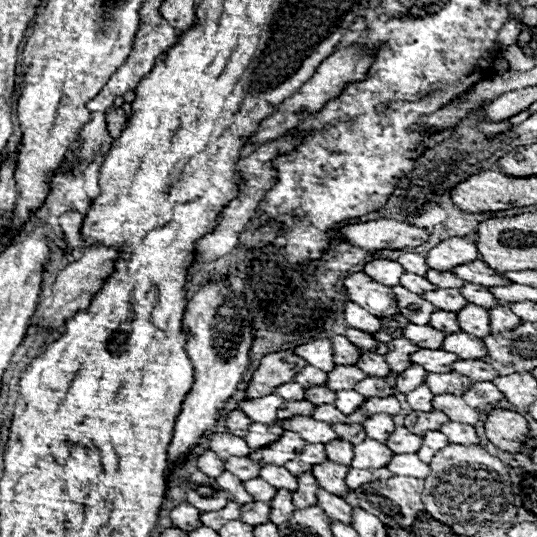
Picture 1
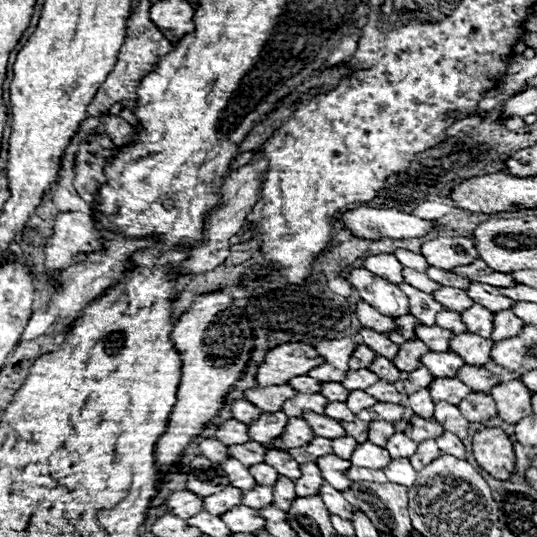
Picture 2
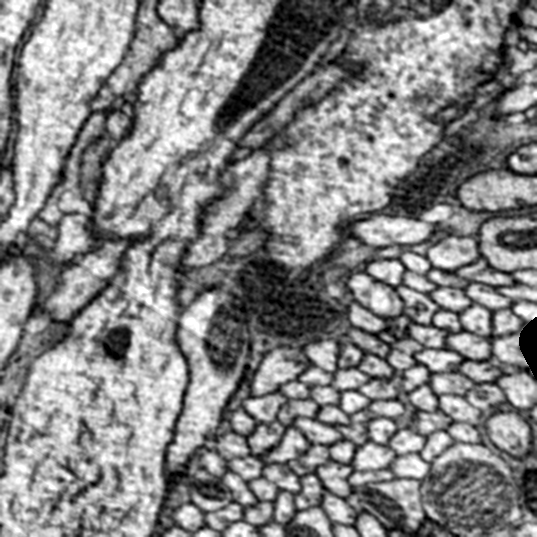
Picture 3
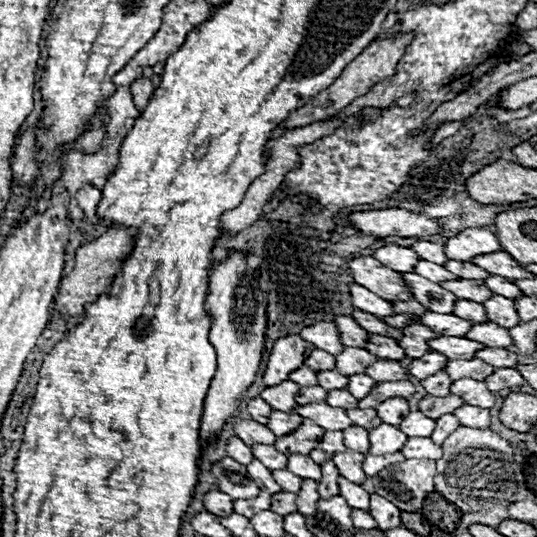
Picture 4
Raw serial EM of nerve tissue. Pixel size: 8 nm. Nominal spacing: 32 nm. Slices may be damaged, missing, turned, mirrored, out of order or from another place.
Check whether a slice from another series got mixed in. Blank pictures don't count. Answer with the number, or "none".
none

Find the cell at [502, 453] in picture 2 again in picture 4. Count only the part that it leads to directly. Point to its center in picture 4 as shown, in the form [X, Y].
[520, 411]

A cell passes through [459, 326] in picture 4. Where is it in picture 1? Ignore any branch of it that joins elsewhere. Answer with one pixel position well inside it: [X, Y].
[424, 337]

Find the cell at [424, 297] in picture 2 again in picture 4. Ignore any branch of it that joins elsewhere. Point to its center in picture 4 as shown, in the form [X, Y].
[433, 298]

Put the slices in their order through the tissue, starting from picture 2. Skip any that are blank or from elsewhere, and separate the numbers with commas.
2, 3, 1, 4

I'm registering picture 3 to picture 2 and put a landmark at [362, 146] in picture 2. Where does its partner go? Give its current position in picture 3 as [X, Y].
[368, 152]

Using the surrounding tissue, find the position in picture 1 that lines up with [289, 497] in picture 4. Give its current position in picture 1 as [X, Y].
[258, 507]

